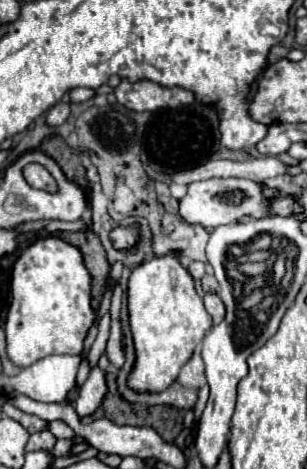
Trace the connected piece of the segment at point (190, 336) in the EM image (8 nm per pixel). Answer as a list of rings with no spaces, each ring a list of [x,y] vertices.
[[[176,251],[144,259],[132,269],[128,281],[128,315],[136,347],[136,365],[128,379],[134,391],[164,391],[176,381],[184,363],[192,357],[198,341],[210,331],[212,319],[194,289],[194,279],[180,263]]]

